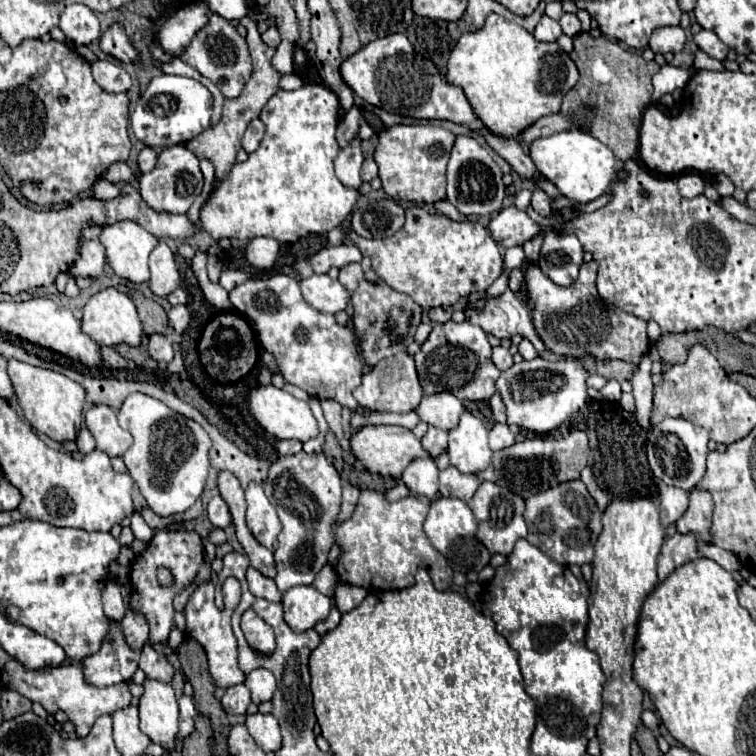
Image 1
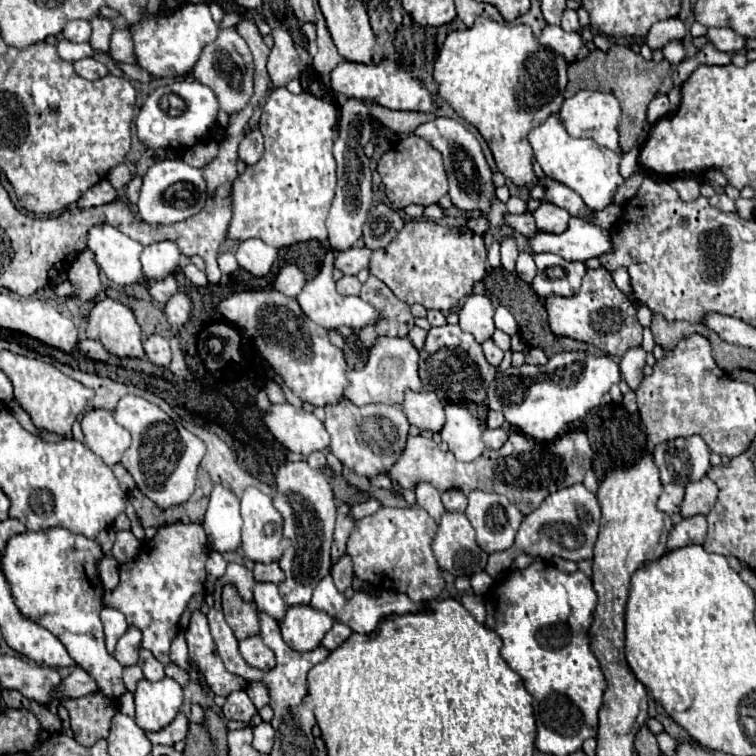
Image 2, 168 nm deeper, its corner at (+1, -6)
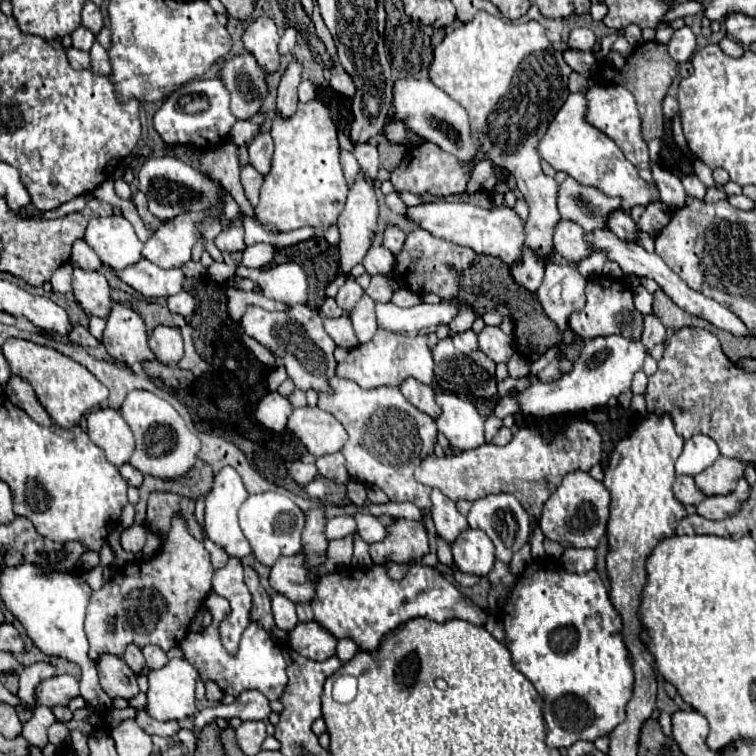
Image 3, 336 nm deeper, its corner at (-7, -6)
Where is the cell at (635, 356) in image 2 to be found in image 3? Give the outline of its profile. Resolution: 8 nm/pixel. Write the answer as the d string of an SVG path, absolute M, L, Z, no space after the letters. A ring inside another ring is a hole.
M646 314L644 316L644 332L642 332L642 344L646 346L646 350L650 352L656 344L666 340L666 328L660 322L660 318L656 318L656 314Z

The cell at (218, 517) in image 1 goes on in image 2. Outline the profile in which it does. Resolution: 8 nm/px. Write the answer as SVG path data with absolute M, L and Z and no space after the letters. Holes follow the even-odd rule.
M214 486L202 526L216 552L234 552L240 546L240 500L232 490Z

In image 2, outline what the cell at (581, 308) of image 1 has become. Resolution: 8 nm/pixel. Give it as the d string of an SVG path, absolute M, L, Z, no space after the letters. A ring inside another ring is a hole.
M604 266L586 272L578 294L570 298L554 294L552 298L544 300L544 306L550 318L550 330L558 338L566 336L594 344L596 348L616 358L622 358L626 350L630 350L632 346L640 346L642 342L642 326L636 318L636 306L616 288L612 274L608 274Z

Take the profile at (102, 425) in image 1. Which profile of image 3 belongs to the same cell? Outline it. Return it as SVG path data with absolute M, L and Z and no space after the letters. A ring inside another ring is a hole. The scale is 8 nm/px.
M100 408L100 410L92 410L88 414L88 436L92 438L92 442L96 446L100 446L108 458L108 462L112 462L114 466L122 466L130 460L132 452L134 452L134 434L128 428L128 424L124 422L122 414L118 410L112 408Z

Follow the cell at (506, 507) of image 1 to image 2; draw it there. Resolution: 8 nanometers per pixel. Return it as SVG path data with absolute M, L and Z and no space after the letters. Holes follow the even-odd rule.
M480 490L468 494L468 508L464 514L476 530L478 546L486 554L512 548L524 518L508 498Z

